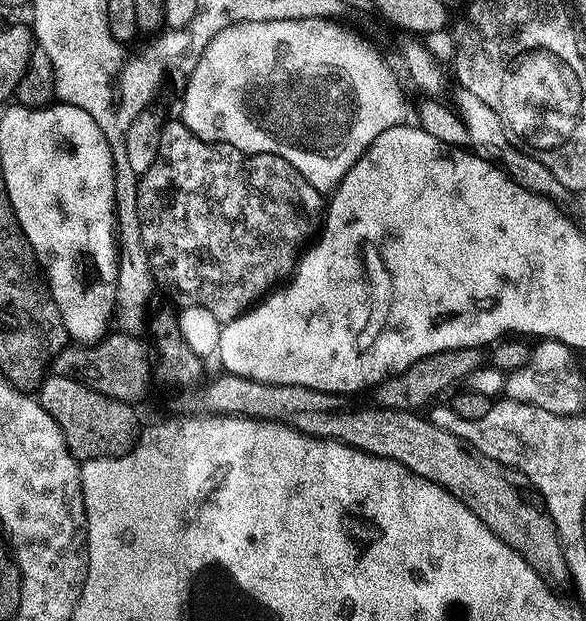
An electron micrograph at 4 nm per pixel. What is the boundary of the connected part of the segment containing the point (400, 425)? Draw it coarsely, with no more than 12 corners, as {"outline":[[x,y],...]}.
{"outline":[[228,373],[209,403],[395,459],[553,585],[555,523],[513,467],[412,411]]}

